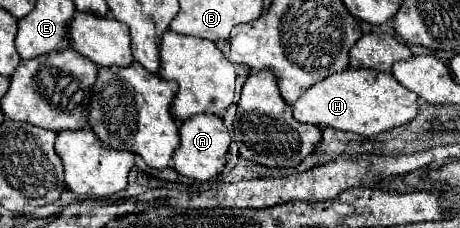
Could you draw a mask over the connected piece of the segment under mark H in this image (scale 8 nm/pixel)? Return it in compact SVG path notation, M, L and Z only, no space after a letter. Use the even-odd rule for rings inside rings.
M348 69L334 73L314 87L304 91L292 105L294 119L312 123L318 127L334 127L340 131L352 131L364 137L388 131L392 127L410 123L418 113L418 95L402 87L392 73L378 73L370 69Z

